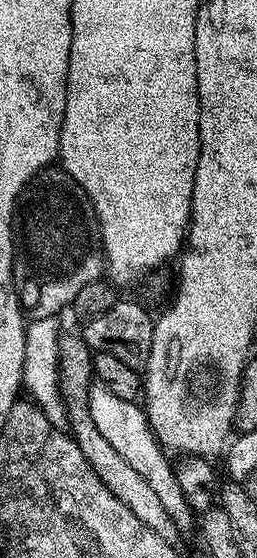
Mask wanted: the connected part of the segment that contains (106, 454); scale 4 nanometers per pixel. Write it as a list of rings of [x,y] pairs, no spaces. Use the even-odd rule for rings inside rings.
[[[80,335],[71,337],[62,348],[60,346],[59,371],[67,424],[68,427],[73,427],[71,438],[77,443],[79,450],[83,450],[83,456],[87,458],[91,470],[95,470],[103,486],[107,486],[107,490],[111,490],[111,494],[115,494],[115,498],[119,498],[119,502],[123,502],[123,506],[127,506],[127,510],[131,510],[131,514],[135,514],[135,518],[139,518],[139,522],[143,522],[147,530],[155,530],[155,534],[159,534],[159,538],[164,540],[176,541],[175,538],[179,535],[177,523],[173,521],[171,514],[167,514],[167,509],[163,507],[163,502],[159,502],[155,490],[151,490],[147,478],[143,478],[143,474],[137,473],[131,466],[127,466],[127,462],[123,462],[123,458],[112,449],[112,445],[108,444],[107,438],[96,429],[95,422],[91,419],[89,386],[92,377],[92,352]]]

